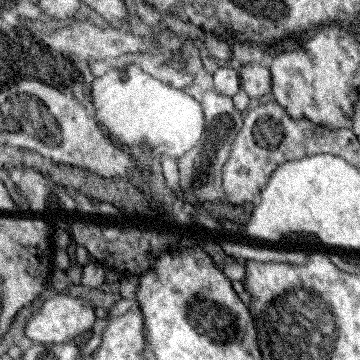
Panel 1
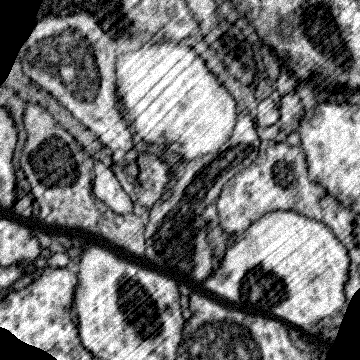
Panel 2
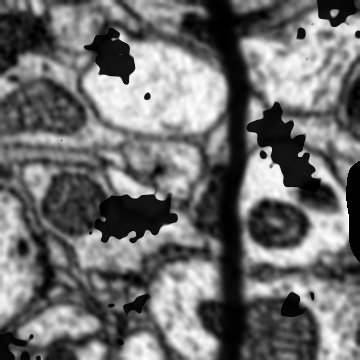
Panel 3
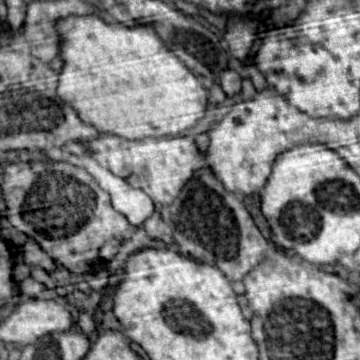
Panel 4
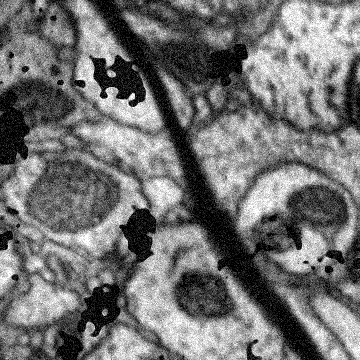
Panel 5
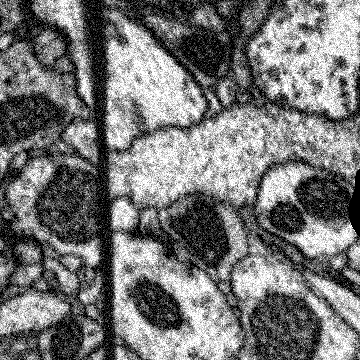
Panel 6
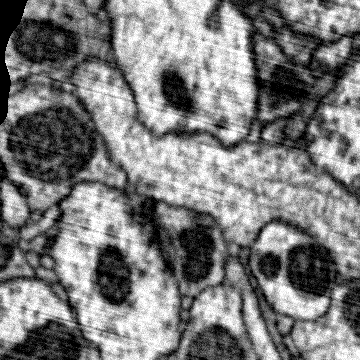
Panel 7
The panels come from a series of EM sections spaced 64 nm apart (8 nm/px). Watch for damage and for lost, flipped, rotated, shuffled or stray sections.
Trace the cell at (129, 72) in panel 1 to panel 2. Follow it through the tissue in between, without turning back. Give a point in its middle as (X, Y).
(163, 89)

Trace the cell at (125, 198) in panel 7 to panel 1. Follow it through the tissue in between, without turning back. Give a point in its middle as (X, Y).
(202, 331)

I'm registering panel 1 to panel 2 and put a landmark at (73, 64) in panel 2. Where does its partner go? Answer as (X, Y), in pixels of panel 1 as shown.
(31, 116)

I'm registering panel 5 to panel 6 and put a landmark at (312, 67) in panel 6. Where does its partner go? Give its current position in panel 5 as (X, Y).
(304, 77)

